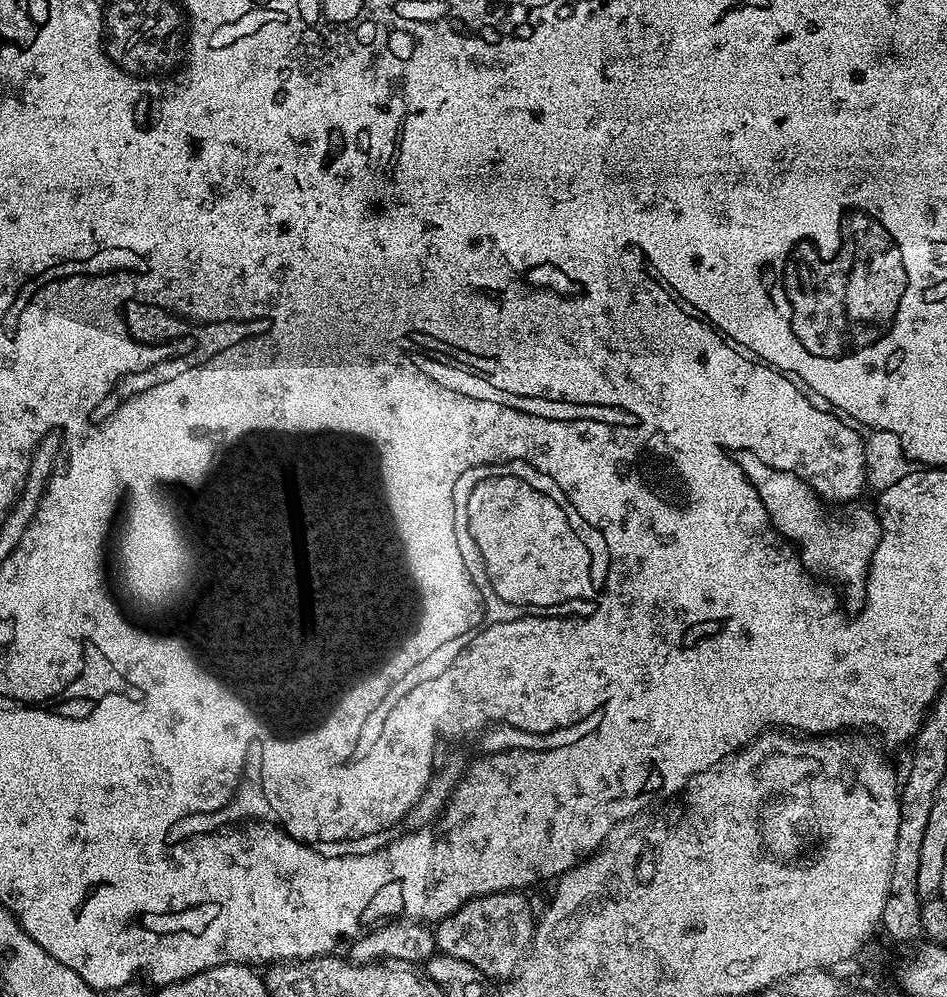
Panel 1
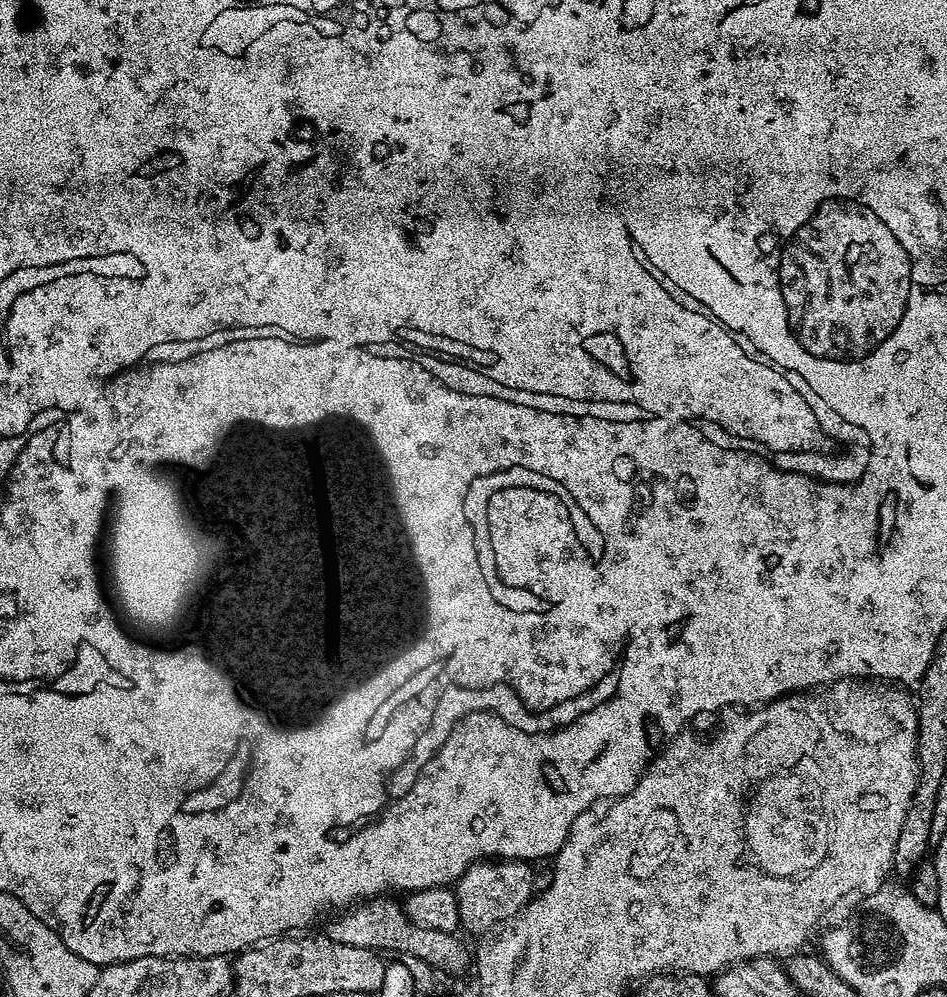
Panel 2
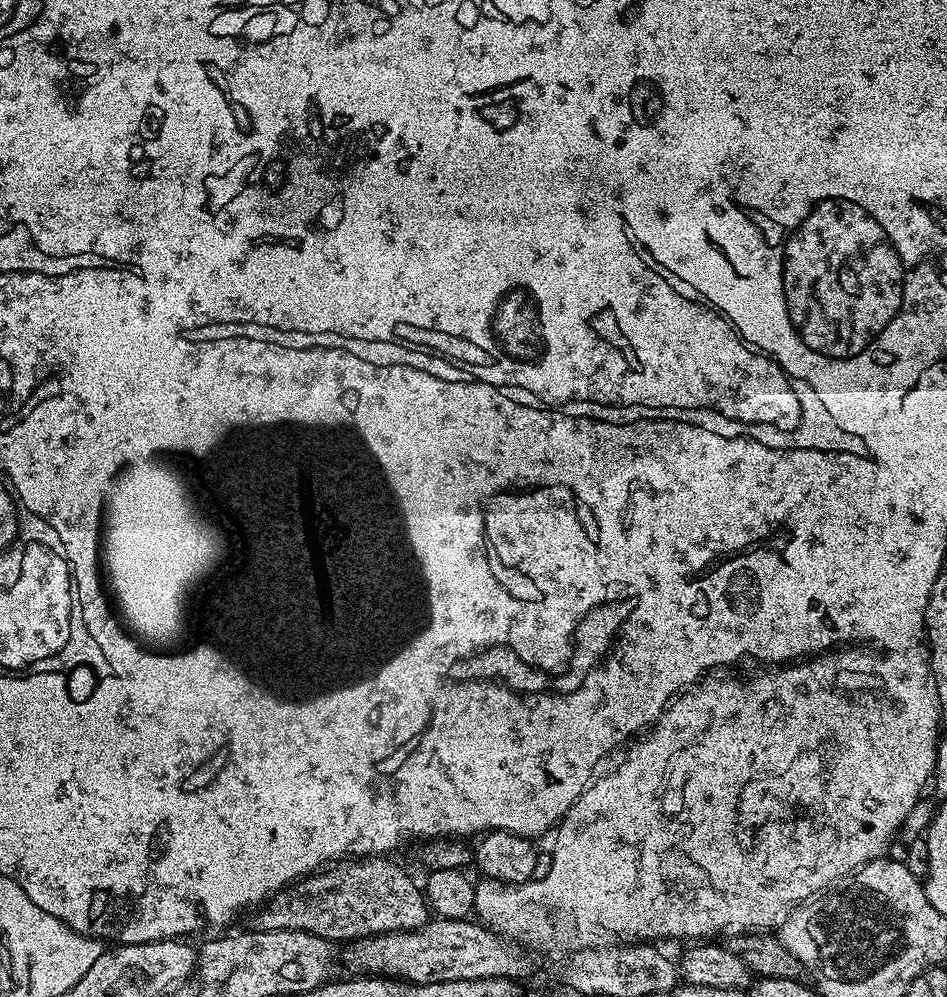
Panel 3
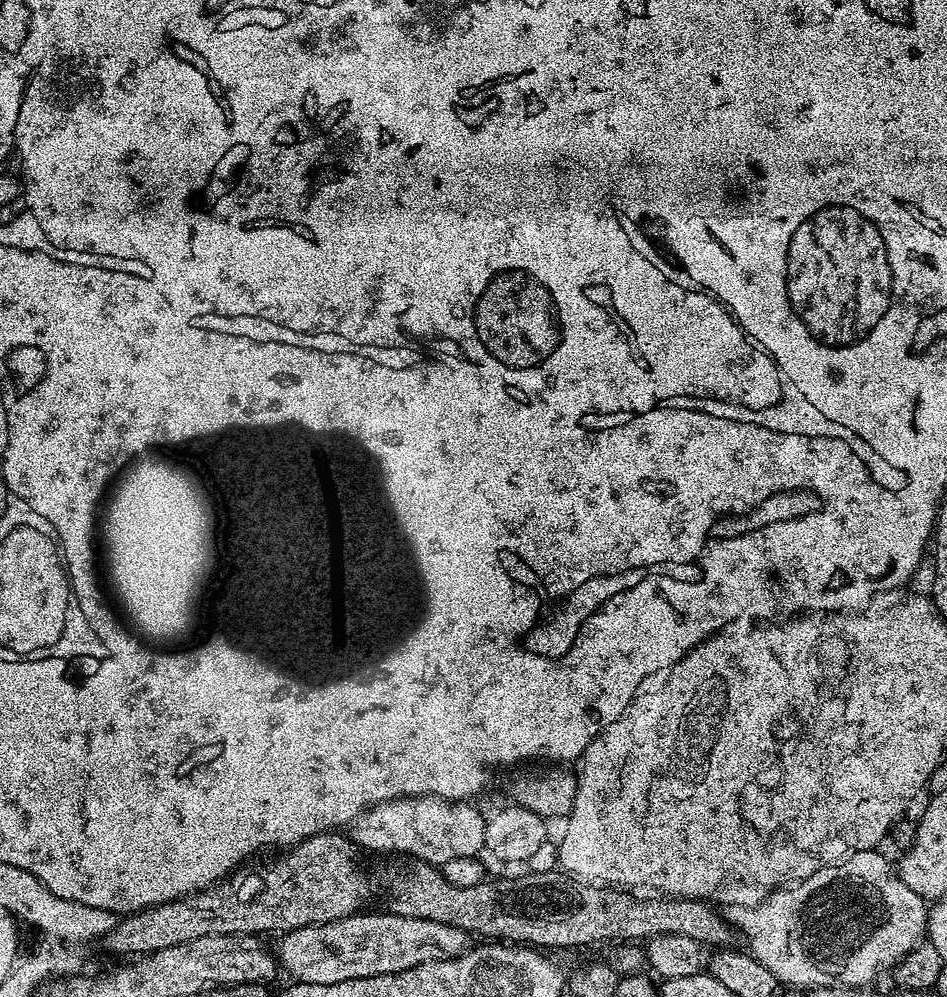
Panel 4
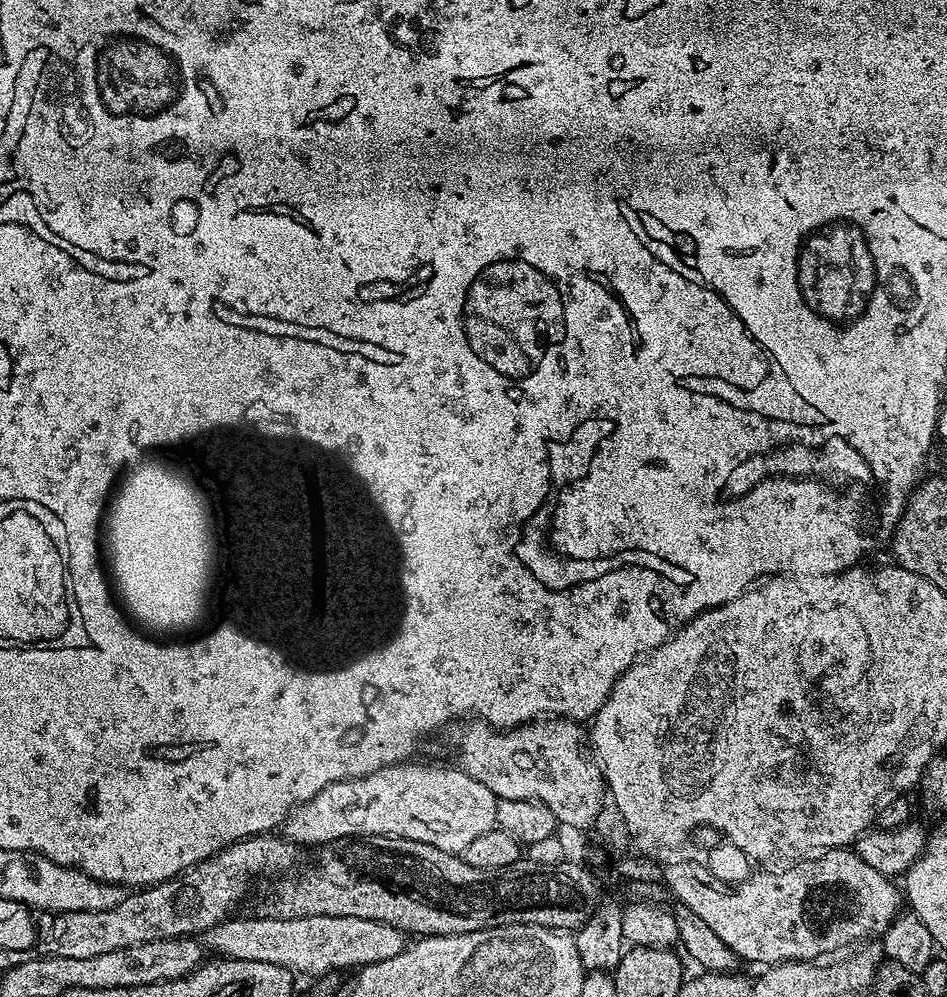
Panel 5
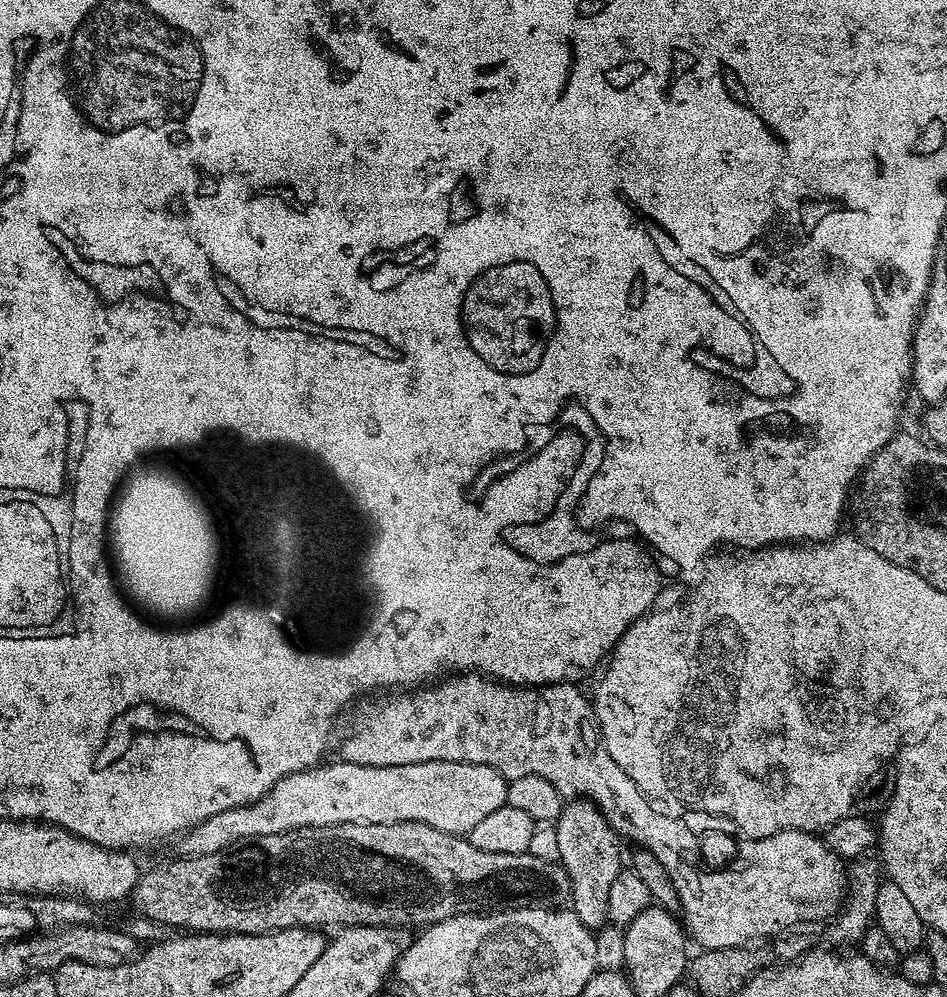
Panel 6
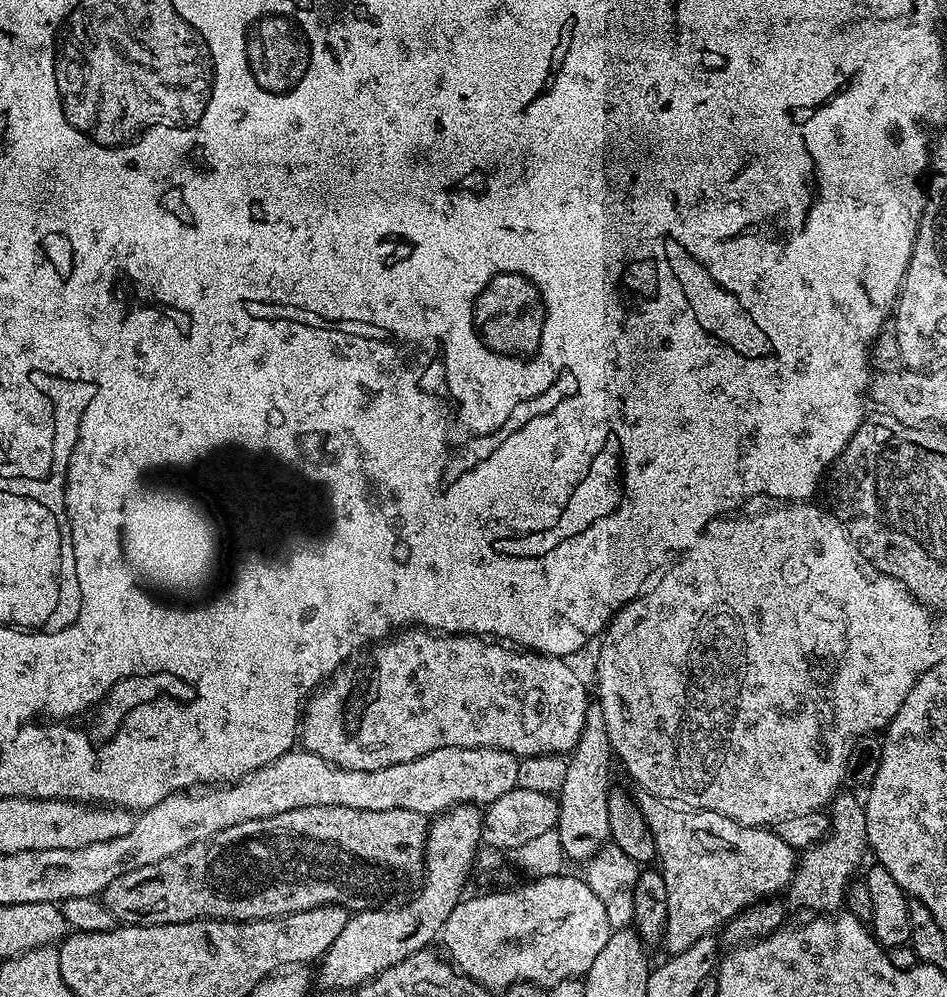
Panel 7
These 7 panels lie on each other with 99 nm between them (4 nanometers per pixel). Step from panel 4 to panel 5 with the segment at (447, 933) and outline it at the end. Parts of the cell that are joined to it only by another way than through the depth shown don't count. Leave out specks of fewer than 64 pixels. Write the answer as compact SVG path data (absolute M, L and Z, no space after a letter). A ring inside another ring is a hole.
M261 914L261 916L244 916L241 920L229 918L218 926L210 926L202 934L202 943L209 953L230 960L246 960L248 962L270 962L289 968L293 973L308 976L320 976L334 970L361 968L374 962L394 958L406 947L405 933L394 926L386 926L382 922L370 922L366 918L350 918L349 916L303 916L302 918L278 918Z

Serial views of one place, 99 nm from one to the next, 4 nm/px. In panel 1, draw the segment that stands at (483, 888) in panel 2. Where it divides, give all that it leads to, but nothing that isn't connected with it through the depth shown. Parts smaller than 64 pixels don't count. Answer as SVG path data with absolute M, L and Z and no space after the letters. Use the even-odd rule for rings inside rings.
M523 891L491 892L467 900L453 916L435 925L437 949L445 956L462 958L470 962L486 978L504 976L508 978L519 969L523 959L532 947L534 912L528 905Z

